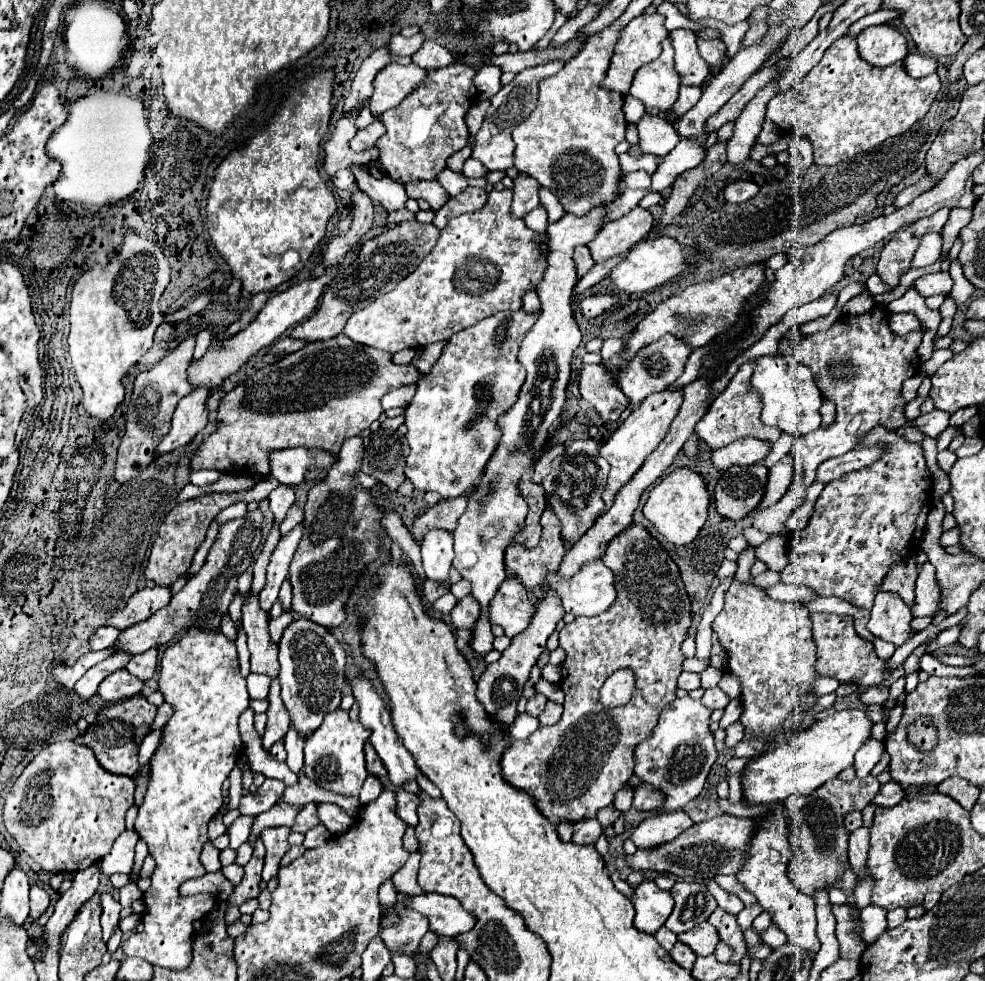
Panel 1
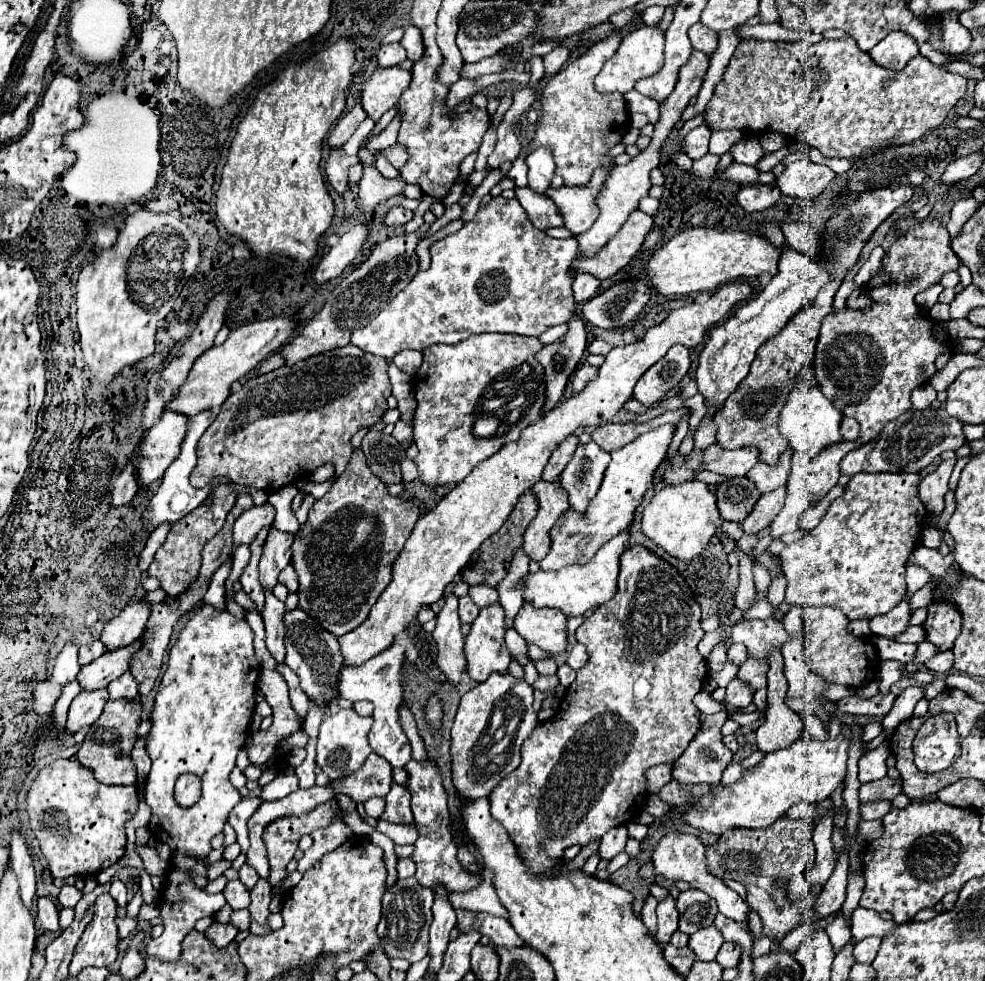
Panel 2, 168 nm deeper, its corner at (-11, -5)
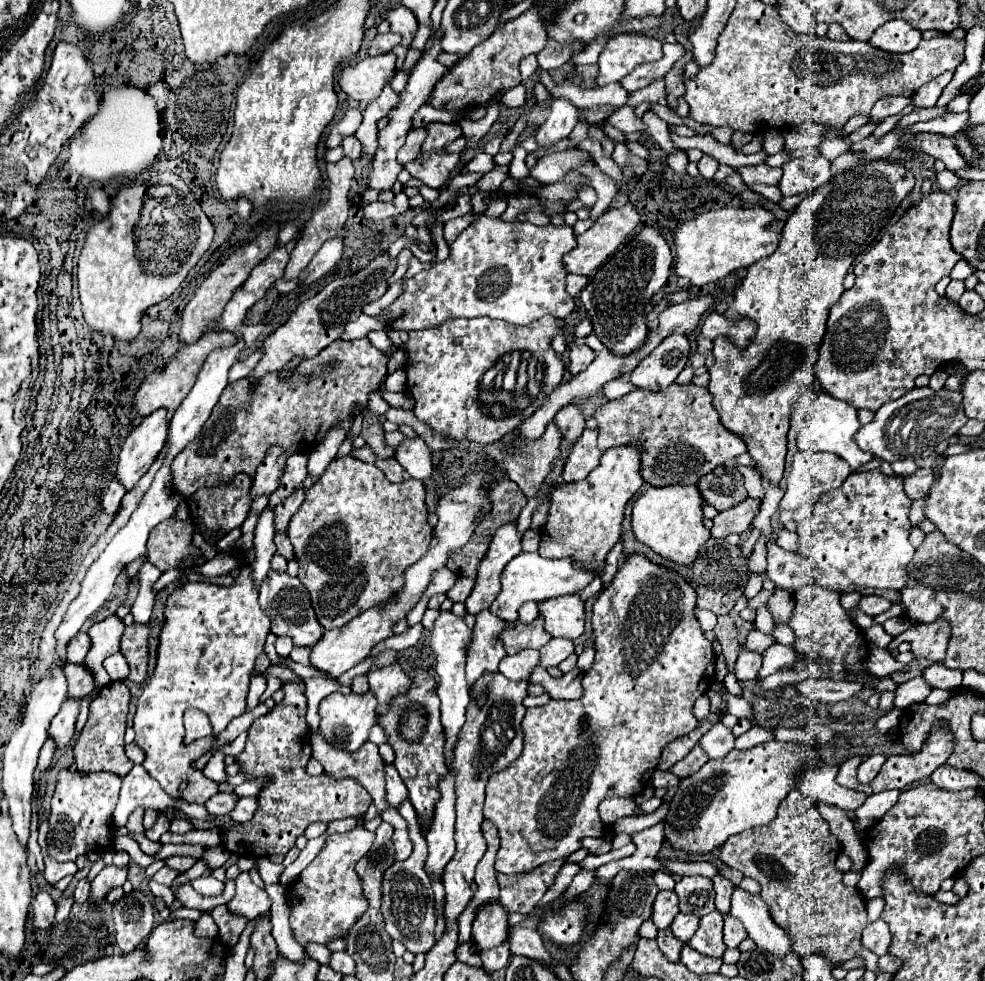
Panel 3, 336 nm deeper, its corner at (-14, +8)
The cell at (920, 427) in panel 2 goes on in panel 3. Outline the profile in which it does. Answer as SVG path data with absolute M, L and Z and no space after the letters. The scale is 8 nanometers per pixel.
M912 388L906 396L900 396L894 402L884 404L874 416L874 420L860 428L856 434L856 444L882 460L896 462L896 460L924 460L934 454L936 446L946 440L948 436L958 434L958 430L968 422L964 408L962 408L962 394L952 390L930 390L926 388Z

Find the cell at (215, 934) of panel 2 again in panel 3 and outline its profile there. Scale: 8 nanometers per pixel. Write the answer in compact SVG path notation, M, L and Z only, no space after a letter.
M202 914L202 918L198 918L194 922L194 932L198 938L216 938L218 936L218 926L214 924L210 914Z

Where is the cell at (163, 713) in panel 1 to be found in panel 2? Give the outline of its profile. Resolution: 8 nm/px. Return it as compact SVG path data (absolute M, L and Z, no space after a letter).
M139 737L137 743L135 743L135 747L133 747L133 753L131 753L133 763L137 767L137 783L145 781L145 777L149 775L149 769L151 769L151 759L147 755L145 745L147 745L147 737Z

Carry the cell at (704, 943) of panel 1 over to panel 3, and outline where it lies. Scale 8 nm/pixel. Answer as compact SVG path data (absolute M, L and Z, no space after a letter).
M718 910L702 916L698 932L694 934L694 938L688 944L704 956L722 958L722 954L726 950L726 946L722 942L722 922L724 922L724 916Z

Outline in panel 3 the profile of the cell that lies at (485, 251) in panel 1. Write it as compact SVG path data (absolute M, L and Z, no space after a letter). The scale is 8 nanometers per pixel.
M480 216L478 222L470 224L450 246L450 256L432 268L426 268L418 272L414 278L410 278L404 284L404 292L400 298L390 306L388 318L376 320L372 316L362 314L354 322L348 322L344 326L344 332L340 334L340 340L356 340L364 338L370 330L422 330L422 328L434 328L442 324L448 318L476 318L476 316L488 316L496 320L504 320L510 324L530 324L532 320L540 320L542 316L550 314L556 318L566 318L574 310L574 300L568 296L564 288L566 272L562 266L562 256L572 250L576 244L576 236L570 226L556 228L552 224L548 226L534 226L534 224L522 224L512 222L506 224L500 218L488 218Z

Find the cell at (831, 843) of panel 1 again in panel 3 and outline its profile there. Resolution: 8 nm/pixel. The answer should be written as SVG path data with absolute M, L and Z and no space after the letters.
M922 748L920 752L914 754L890 756L882 764L880 774L872 780L870 786L874 792L892 790L892 788L902 790L912 782L930 778L930 774L936 768L946 764L950 754L952 754L952 748L940 748L936 756L932 756L928 748Z

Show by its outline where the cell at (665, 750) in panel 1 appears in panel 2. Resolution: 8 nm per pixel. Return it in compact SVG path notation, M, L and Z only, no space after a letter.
M719 711L719 713L713 713L713 715L705 715L705 713L697 715L697 721L699 721L697 733L689 741L683 755L677 757L675 763L673 763L671 775L673 775L675 781L679 781L681 785L689 785L689 783L715 785L717 781L721 781L723 769L731 763L731 757L733 757L733 753L723 745L723 735L721 735L721 727L727 721L727 717L729 717L727 711Z

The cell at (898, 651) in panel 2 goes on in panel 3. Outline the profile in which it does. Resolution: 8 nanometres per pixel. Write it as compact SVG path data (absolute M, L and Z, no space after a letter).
M848 610L848 616L850 616L850 620L854 620L862 630L866 630L866 628L870 628L870 626L874 624L872 618L866 616L866 614L860 612L860 610Z

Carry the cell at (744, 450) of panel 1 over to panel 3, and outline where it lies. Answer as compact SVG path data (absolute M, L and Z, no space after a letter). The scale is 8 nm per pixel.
M694 382L690 384L670 384L666 390L660 392L650 392L646 388L636 388L634 392L618 398L618 400L610 400L606 404L602 404L596 412L594 418L598 420L598 448L610 450L610 448L618 448L618 446L638 446L640 448L640 474L644 478L646 484L656 486L656 488L664 488L664 486L672 486L672 484L696 484L704 474L708 474L710 470L714 470L716 466L740 456L746 452L744 448L744 440L740 440L740 436L728 432L718 418L718 412L712 406L712 396L708 392L708 388L700 388Z

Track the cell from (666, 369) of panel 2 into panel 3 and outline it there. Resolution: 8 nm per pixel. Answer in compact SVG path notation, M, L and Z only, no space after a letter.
M670 334L654 352L650 352L630 374L630 382L638 388L650 388L652 392L668 388L690 354L690 342L684 334Z

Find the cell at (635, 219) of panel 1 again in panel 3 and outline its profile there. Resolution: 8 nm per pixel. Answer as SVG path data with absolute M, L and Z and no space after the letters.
M626 204L620 210L604 212L590 230L576 236L576 248L570 250L568 254L564 254L562 262L564 262L566 272L580 274L580 276L592 276L600 268L600 264L604 264L604 260L618 250L618 246L626 240L626 236L636 228L638 222L640 222L640 216L638 216L638 212L634 210L632 204Z

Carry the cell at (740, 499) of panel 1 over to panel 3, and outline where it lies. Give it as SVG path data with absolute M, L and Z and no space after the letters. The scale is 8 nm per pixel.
M718 466L698 482L700 496L716 510L732 508L748 498L744 478L734 466Z

